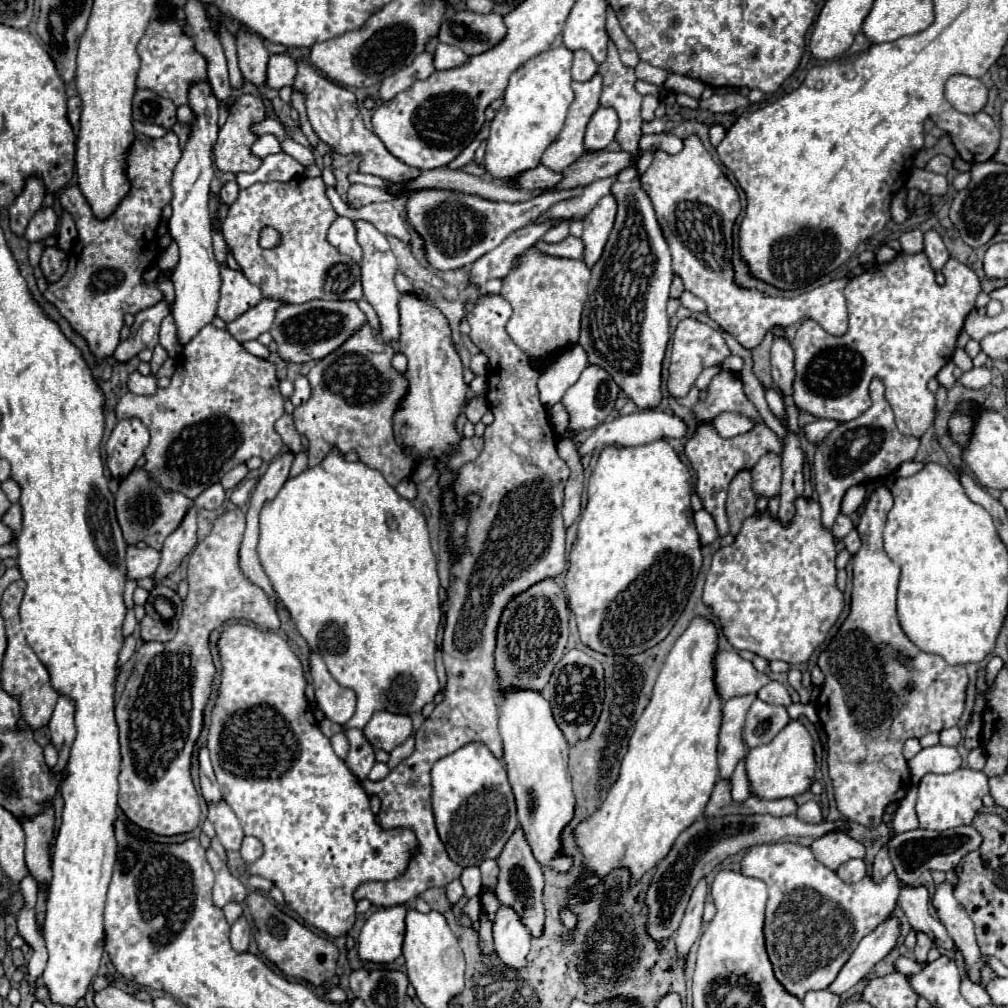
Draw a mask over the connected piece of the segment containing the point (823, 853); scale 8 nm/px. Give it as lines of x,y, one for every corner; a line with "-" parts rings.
831,831
829,835
815,839
811,843
811,851
819,863
833,871
853,857
865,857
865,845
839,831

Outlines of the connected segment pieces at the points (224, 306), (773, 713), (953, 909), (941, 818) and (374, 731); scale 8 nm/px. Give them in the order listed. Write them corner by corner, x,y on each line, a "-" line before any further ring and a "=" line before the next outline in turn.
223,267
221,277
223,277
223,285
221,285
221,299
219,299
217,315
225,323
231,323
233,319
237,319
239,315
249,311
263,299
261,289
249,283
241,271
=
755,699
747,719
745,719
745,743
747,747
757,747
769,743
787,723
789,723
787,709
781,705
769,705
761,699
=
943,881
941,885
937,885
931,903
939,915
939,921
945,925
947,933
957,943
957,947
965,959
967,977
977,983
979,971
985,963
983,963
981,951
975,941
973,921
969,919
967,911
961,907
961,903
957,903
957,899
953,897
953,885
949,881
=
957,769
947,775
925,775
919,781
917,793
917,817
921,829
945,831
959,825
971,825
973,817
983,809
983,795
989,793
987,775
983,771
973,769
=
377,711
363,731
375,749
383,749
389,753
413,735
413,723
409,715

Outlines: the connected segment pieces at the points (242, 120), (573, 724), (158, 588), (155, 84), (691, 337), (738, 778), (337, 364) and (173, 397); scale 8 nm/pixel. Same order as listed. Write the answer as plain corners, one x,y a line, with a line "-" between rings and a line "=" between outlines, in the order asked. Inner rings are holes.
239,95
237,99
233,99
233,105
231,105
231,111
229,111
229,117
225,121
225,125
221,127
219,131
219,139
215,143
215,149
213,149
213,157
215,157
215,165
219,171
227,171
227,173
239,173
239,171
257,171
259,165
263,163
261,157
253,155
251,153
251,145
259,139
251,127
255,123
261,123
265,119
265,103
261,97
257,95
=
569,649
553,669
551,681
543,689
543,695
549,699
555,723
563,731
569,745
589,739
593,727
597,725
605,699
605,681
603,681
601,663
579,649
=
157,583
145,603
145,617
141,625
143,641
171,641
177,631
177,621
181,617
181,599
179,595
=
153,19
153,21
149,21
145,35
141,37
141,41
137,45
137,53
141,57
141,67
137,73
137,87
151,89
161,97
171,99
175,105
187,103
187,89
193,81
207,79
207,63
205,63
203,55
197,53
193,39
181,31
183,25
185,25
185,21
-
151,41
153,41
153,45
165,45
161,55
151,51
151,45
149,45
=
683,319
673,335
673,351
671,351
671,363
669,363
669,381
667,391
673,397
685,397
687,391
693,387
695,379
699,377
701,369
713,367
721,363
729,355
729,349
725,345
725,339
721,333
705,323
699,323
695,319
=
741,761
731,777
731,795
735,801
745,801
749,797
749,781
745,773
745,763
=
363,325
361,331
357,331
349,341
345,341
337,351
329,353
309,371
307,377
313,389
311,399
293,411
297,431
309,439
309,467
319,465
331,447
339,447
341,453
357,451
361,461
373,469
379,469
391,487
397,487
399,481
411,477
417,467
417,457
407,455
405,447
401,447
393,435
393,415
401,405
401,399
407,395
409,381
403,373
393,369
393,355
393,347
389,343
379,343
373,329
=
205,325
177,357
177,369
167,389
157,389
157,393
151,397
127,393
117,403
115,413
117,419
137,417
151,431
151,443
145,451
145,471
149,471
149,475
157,479
167,491
179,491
189,499
195,499
209,485
219,483
219,479
239,463
245,463
251,457
261,457
263,461
271,463
271,459
281,453
283,441
273,429
275,421
285,413
283,395
279,393
277,383
275,365
271,361
245,351
245,347
227,331
221,331
215,325

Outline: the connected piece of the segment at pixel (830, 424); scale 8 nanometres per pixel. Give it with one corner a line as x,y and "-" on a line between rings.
821,419
821,421
807,423
807,425
803,427
803,433
805,433
807,441
811,441
811,443
821,443
821,441
823,441
823,437
825,437
829,431
833,431
837,425
839,425
837,421

